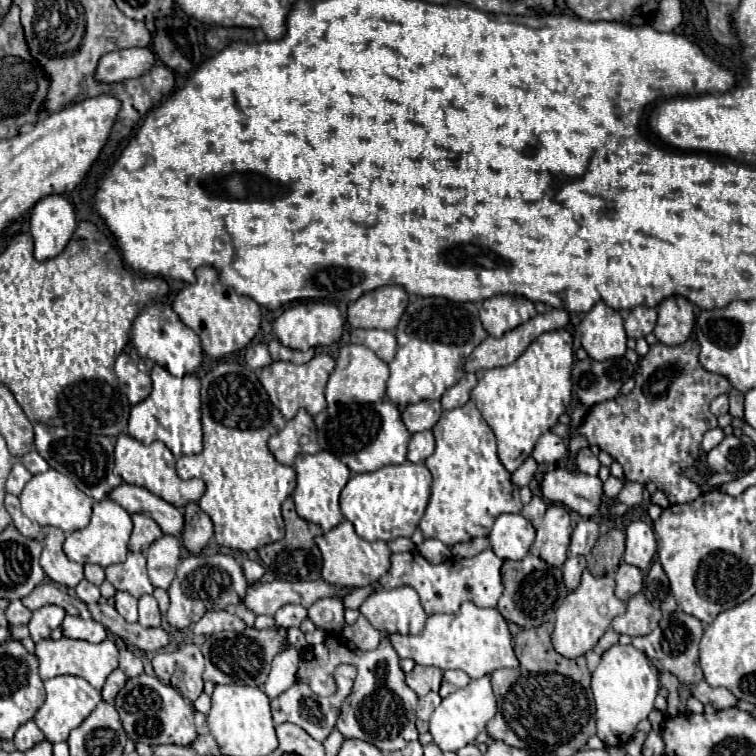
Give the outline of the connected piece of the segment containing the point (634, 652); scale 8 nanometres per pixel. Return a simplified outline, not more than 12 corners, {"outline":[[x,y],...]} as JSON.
{"outline":[[633,645],[601,655],[591,677],[597,737],[631,739],[653,711],[659,671]]}

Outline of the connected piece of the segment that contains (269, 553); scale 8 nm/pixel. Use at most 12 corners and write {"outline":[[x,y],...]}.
{"outline":[[283,501],[285,537],[261,547],[259,559],[275,579],[321,577],[323,533]]}

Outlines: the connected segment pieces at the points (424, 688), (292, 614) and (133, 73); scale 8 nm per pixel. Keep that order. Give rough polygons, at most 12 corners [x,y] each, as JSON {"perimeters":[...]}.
{"perimeters":[[[415,665],[405,683],[419,695],[439,691],[443,671]],[[285,605],[275,613],[283,629],[299,627],[307,617],[301,605]],[[149,49],[111,51],[99,59],[101,83],[135,79],[155,63]]]}

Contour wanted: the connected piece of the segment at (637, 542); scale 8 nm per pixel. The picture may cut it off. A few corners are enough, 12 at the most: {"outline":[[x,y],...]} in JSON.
{"outline":[[643,521],[627,527],[625,563],[647,571],[657,551],[653,529]]}

